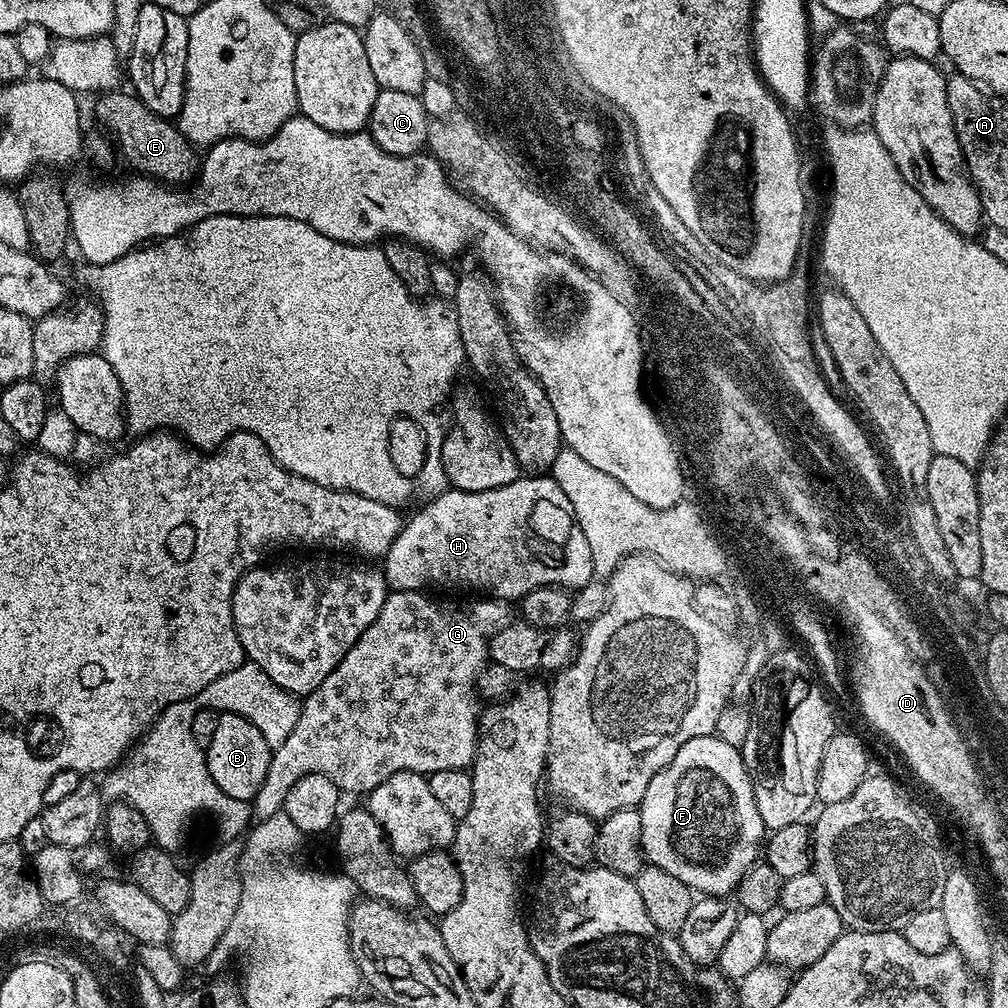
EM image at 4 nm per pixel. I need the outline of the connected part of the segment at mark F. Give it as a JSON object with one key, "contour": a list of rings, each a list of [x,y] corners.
{"contour":[[[715,734],[702,738],[690,738],[674,754],[674,758],[646,786],[646,794],[639,802],[642,818],[642,846],[647,863],[658,866],[674,878],[686,882],[693,893],[708,898],[724,898],[735,893],[742,878],[757,863],[762,845],[766,840],[766,829],[758,806],[754,802],[752,779],[744,765],[741,749],[728,745]]]}

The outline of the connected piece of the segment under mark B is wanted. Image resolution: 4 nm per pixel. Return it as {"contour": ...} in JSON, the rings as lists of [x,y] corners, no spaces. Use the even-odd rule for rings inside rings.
{"contour":[[[222,712],[217,715],[218,727],[214,729],[214,738],[206,745],[208,766],[211,778],[231,798],[252,801],[266,778],[266,770],[272,761],[274,749],[262,738],[258,726],[238,714]]]}

